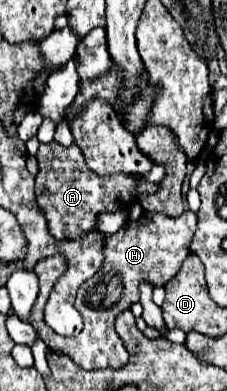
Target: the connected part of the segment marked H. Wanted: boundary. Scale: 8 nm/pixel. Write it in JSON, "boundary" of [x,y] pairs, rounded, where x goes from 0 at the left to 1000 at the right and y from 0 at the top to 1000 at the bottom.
{"boundary":[[[630,540],[604,570],[542,570],[542,581],[493,601],[467,601],[458,616],[458,670],[445,693],[427,693],[357,739],[339,790],[374,816],[374,836],[339,862],[269,862],[189,821],[189,785],[233,739],[233,724],[278,703],[286,673],[260,652],[181,662],[154,678],[154,698],[172,708],[172,760],[145,785],[137,826],[172,841],[181,867],[225,898],[269,898],[304,908],[366,944],[471,944],[471,939],[542,939],[568,918],[568,903],[533,867],[507,852],[507,811],[568,790],[595,770],[612,770],[612,729],[621,719],[674,724],[674,734],[718,734],[780,693],[797,673],[833,652],[833,621],[850,611],[868,581],[868,550],[850,540],[815,540],[789,555],[744,555],[718,545],[648,545]]]}

